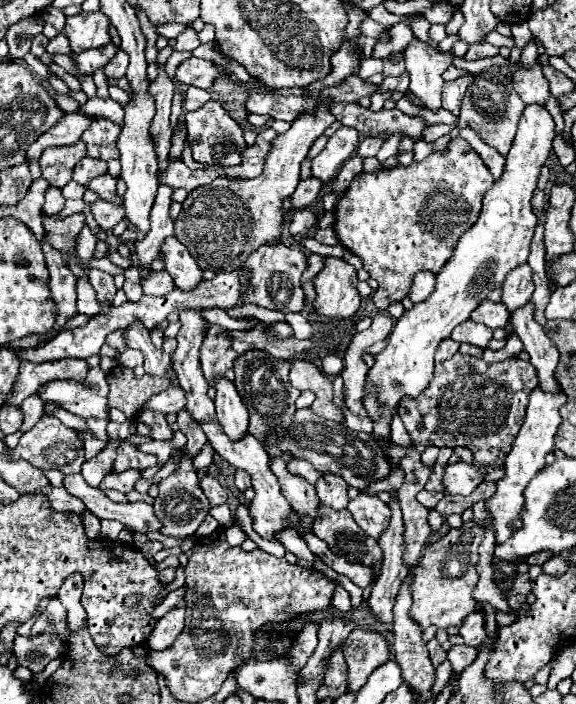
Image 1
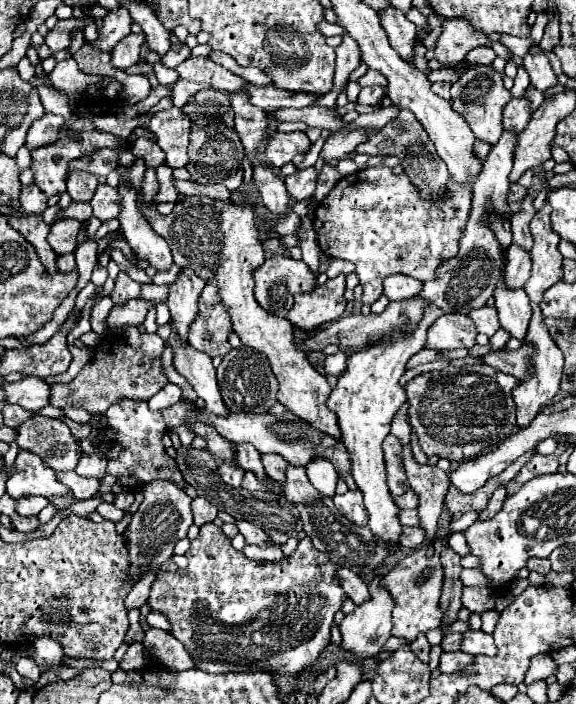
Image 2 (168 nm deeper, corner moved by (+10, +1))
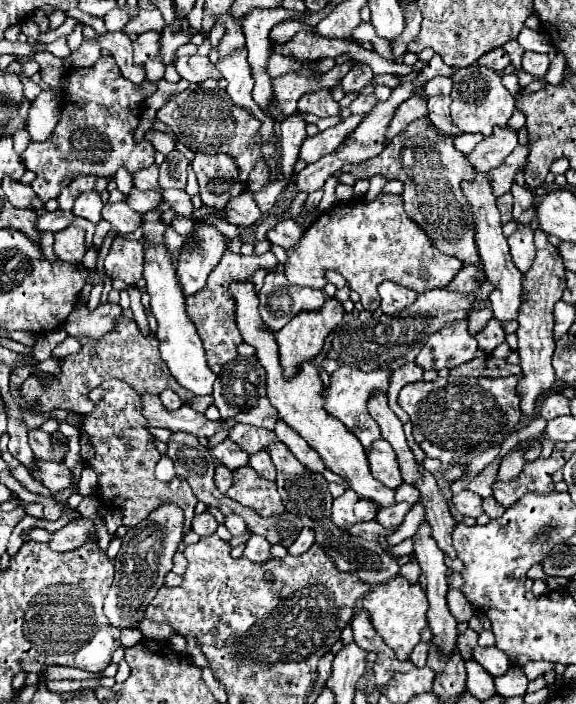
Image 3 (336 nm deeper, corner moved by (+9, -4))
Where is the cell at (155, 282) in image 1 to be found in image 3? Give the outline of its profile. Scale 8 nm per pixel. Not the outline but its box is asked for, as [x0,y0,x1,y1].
[63,303,123,341]

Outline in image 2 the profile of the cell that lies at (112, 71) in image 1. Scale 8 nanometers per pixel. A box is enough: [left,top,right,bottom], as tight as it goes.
[112,34,146,70]

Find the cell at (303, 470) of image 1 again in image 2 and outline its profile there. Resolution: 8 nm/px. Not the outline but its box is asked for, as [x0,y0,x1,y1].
[262,454,288,482]

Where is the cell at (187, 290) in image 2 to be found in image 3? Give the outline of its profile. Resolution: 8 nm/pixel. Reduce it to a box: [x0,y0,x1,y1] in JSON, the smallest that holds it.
[177,225,225,297]

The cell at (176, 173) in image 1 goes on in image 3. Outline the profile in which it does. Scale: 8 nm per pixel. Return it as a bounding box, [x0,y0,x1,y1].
[215,191,261,227]

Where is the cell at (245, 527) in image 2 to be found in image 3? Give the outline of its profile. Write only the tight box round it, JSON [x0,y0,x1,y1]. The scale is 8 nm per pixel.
[225,515,247,537]

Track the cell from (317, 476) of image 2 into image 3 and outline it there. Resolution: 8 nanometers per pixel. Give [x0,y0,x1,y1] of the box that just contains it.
[275,421,325,473]

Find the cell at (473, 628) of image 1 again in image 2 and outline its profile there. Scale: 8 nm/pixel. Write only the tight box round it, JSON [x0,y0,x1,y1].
[462,630,498,656]

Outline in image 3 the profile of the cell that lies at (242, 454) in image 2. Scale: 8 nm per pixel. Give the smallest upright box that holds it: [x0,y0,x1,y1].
[213,439,249,471]

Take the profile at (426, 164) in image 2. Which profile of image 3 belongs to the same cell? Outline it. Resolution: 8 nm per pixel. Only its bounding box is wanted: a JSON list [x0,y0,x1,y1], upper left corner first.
[343,119,479,263]

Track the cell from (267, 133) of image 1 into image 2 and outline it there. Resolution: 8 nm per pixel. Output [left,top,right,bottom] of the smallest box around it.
[266,132,312,168]

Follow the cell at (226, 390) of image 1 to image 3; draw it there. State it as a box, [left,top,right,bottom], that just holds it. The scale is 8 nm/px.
[143,211,217,395]

